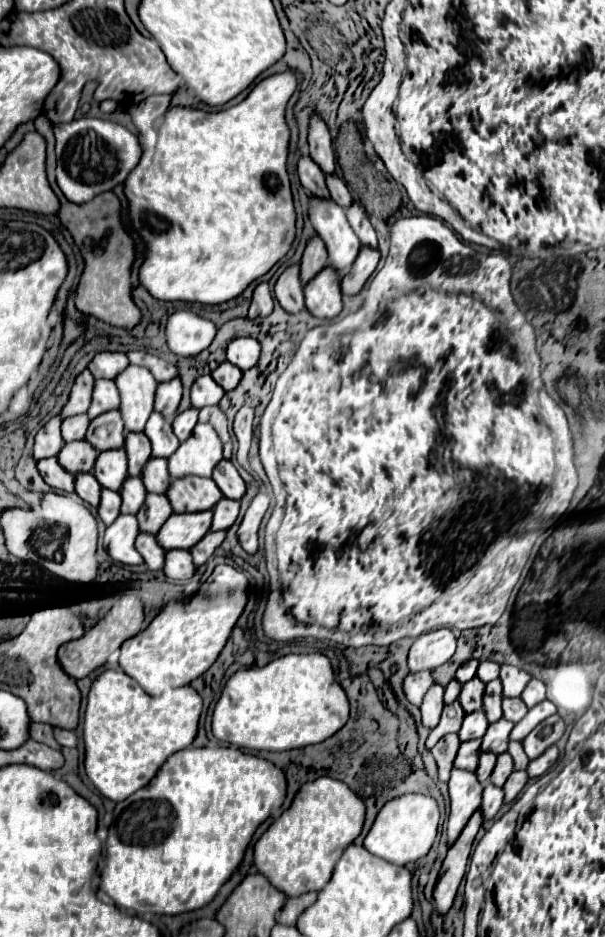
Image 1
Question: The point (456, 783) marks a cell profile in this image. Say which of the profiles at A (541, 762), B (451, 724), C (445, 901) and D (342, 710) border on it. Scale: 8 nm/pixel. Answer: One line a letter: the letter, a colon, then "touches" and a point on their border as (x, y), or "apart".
A: apart
B: apart
C: touches (464, 825)
D: apart

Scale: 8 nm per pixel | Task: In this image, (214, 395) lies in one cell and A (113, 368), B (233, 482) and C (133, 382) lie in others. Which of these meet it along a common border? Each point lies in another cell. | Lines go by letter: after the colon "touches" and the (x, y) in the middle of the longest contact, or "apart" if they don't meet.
A: apart
B: apart
C: apart

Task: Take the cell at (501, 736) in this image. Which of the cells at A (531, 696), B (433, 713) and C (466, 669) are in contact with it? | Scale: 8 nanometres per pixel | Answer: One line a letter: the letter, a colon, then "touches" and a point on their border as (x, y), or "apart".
A: apart
B: apart
C: apart

